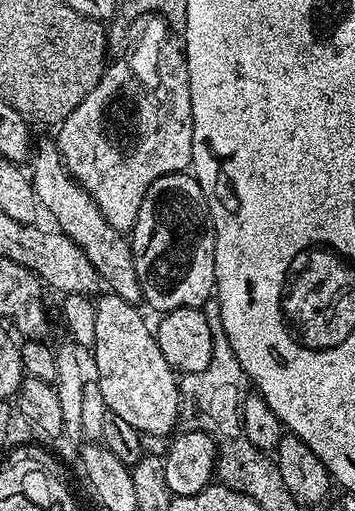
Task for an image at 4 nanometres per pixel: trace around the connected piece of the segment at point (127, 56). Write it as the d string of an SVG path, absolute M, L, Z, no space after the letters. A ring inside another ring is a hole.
M160 16L148 17L141 26L137 41L114 64L112 61L106 67L95 90L91 90L91 94L71 110L55 135L55 143L67 171L77 179L79 186L83 186L83 190L91 194L103 218L124 233L128 233L137 220L139 206L143 206L143 198L151 182L172 172L186 171L193 163L191 86L182 45Z

